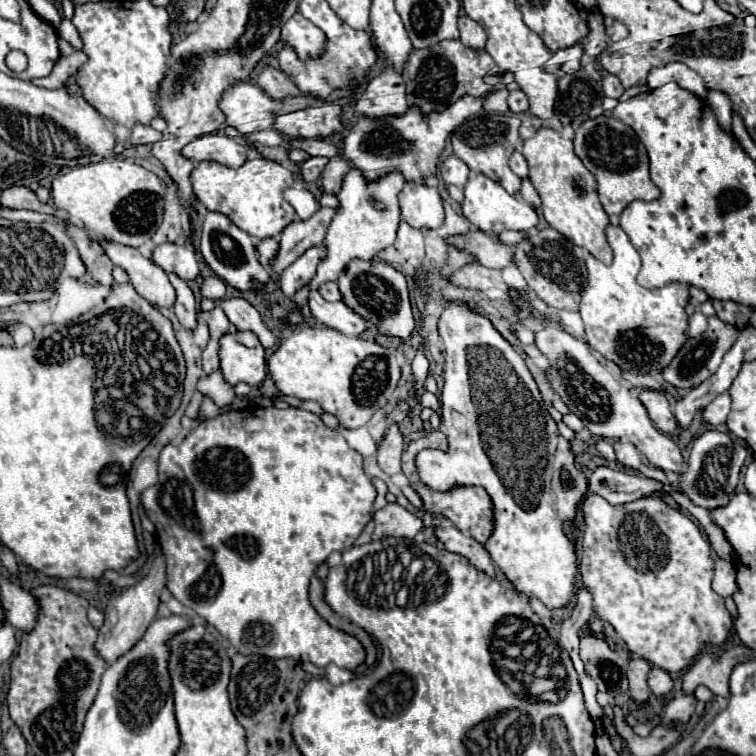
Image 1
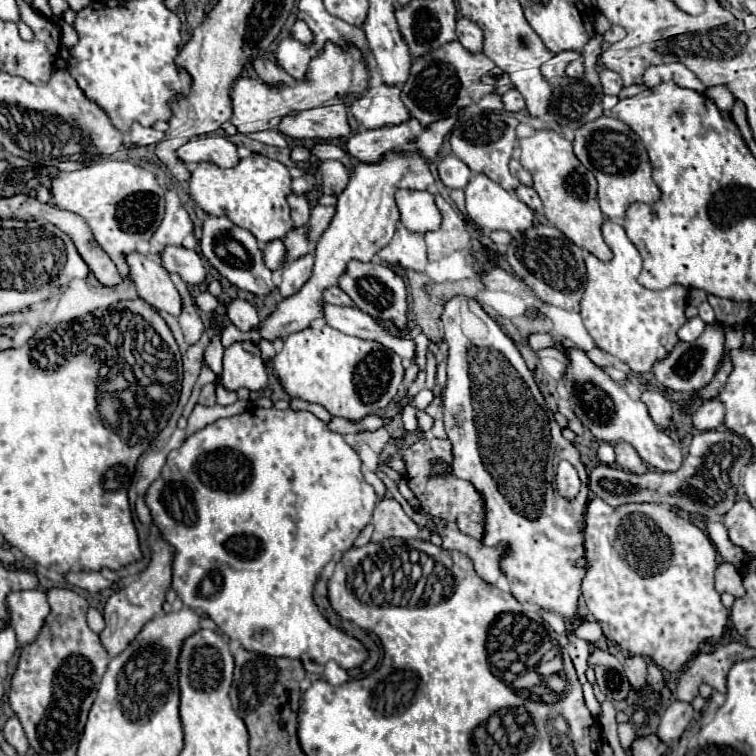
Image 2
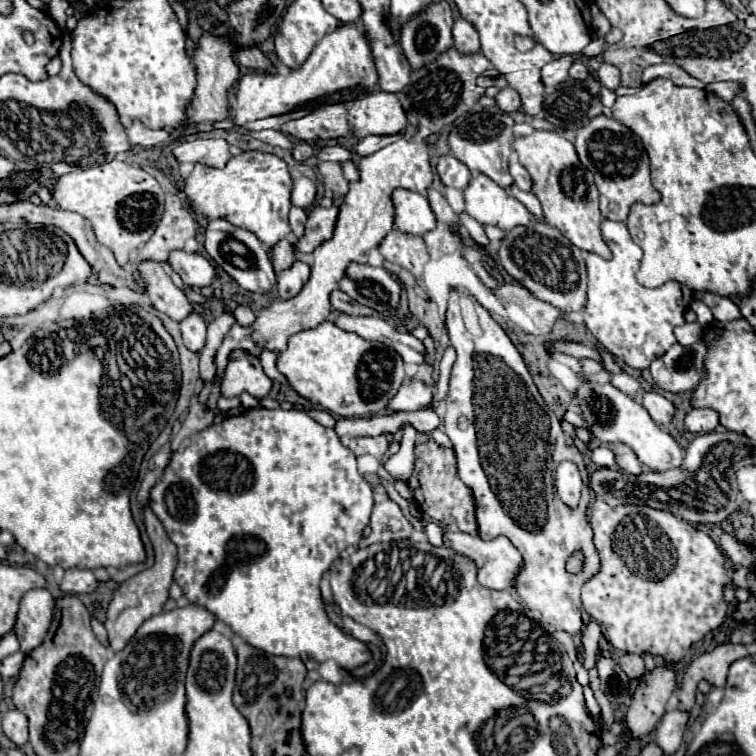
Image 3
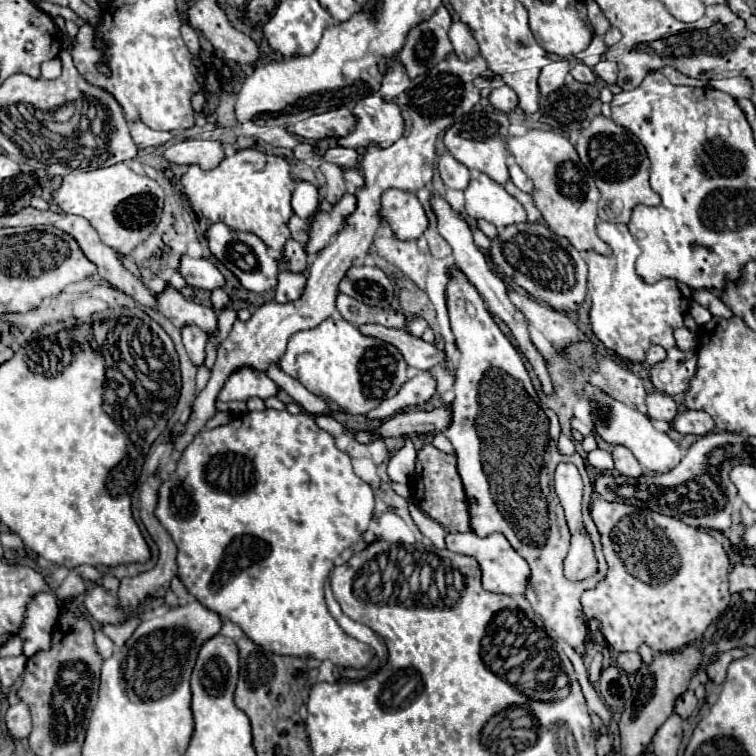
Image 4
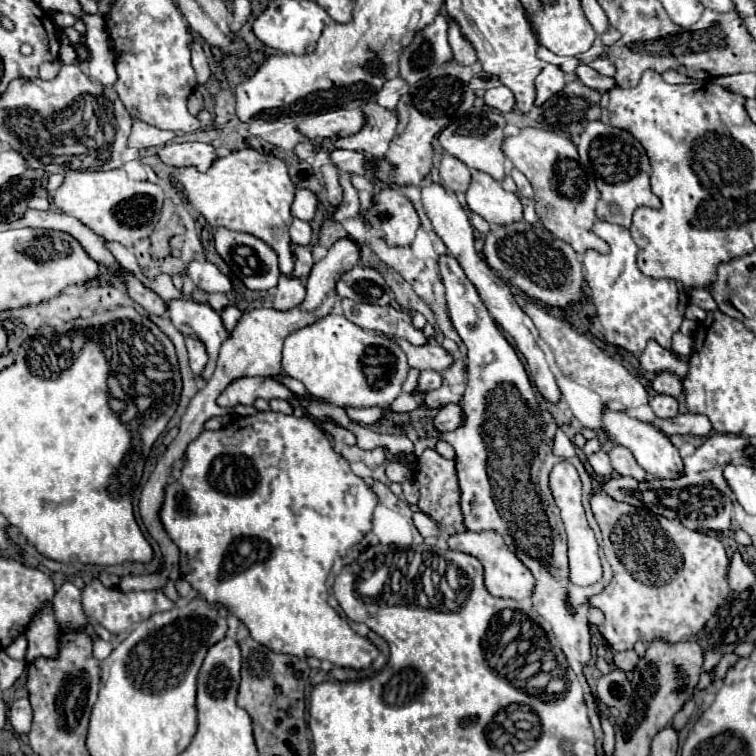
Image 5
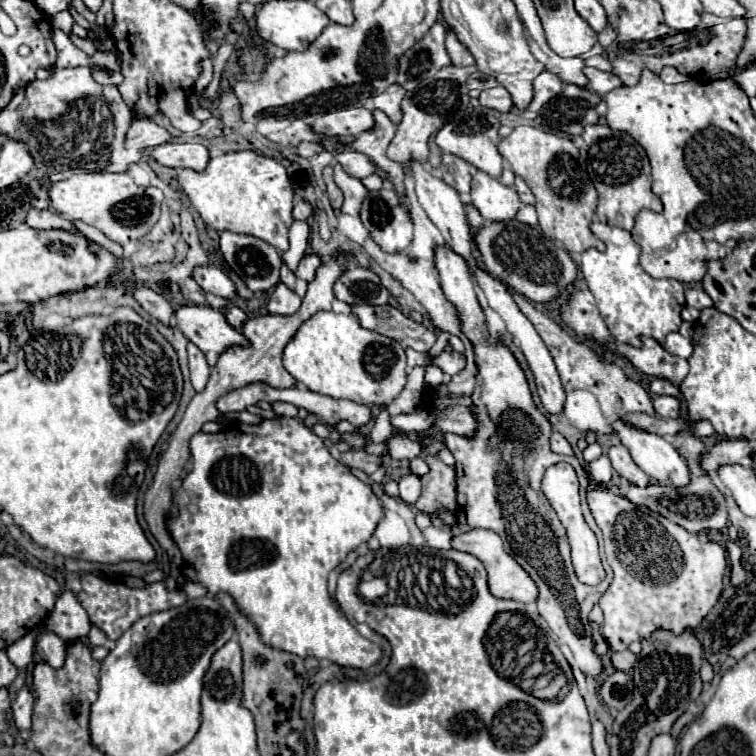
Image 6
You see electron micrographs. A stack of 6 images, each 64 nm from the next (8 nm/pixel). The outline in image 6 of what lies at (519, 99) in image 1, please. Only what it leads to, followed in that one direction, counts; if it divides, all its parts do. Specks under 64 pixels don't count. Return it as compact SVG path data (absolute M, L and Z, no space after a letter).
M504 86L482 90L478 100L480 100L480 106L492 108L498 112L508 112L512 108L512 98Z

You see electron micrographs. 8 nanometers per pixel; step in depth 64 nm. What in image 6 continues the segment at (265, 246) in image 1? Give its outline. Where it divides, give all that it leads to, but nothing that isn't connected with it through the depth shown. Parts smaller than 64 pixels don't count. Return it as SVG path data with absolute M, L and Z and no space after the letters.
M308 254L308 256L304 256L304 258L302 258L302 262L300 262L298 270L296 270L296 276L298 276L298 278L302 278L302 280L306 280L306 282L312 282L320 264L322 264L320 256Z

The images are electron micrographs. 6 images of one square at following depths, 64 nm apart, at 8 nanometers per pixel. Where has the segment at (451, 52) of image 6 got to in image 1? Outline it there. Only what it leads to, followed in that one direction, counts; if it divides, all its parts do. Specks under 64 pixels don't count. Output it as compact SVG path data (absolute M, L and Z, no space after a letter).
M460 16L458 18L458 30L460 30L460 40L462 40L464 46L468 46L472 50L484 48L484 44L486 44L486 32L472 18Z

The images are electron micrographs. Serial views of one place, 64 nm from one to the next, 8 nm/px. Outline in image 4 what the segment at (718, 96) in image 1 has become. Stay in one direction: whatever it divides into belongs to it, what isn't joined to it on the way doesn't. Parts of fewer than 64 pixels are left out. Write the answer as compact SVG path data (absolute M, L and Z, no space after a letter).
M734 76L734 78L726 78L726 80L712 80L710 82L712 88L718 88L734 98L750 98L752 96L752 84L746 76Z

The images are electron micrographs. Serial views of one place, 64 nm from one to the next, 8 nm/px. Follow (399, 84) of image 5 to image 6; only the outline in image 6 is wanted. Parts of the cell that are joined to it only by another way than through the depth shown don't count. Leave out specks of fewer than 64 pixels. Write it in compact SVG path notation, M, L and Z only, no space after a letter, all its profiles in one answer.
M392 84L392 86L388 86L388 88L386 88L386 92L382 92L380 96L376 96L376 98L374 98L374 106L376 106L376 110L382 110L382 112L392 120L392 124L394 124L394 126L398 126L398 124L402 122L400 102L402 102L404 94L406 94L406 92L404 92L404 88L400 88L400 86Z

